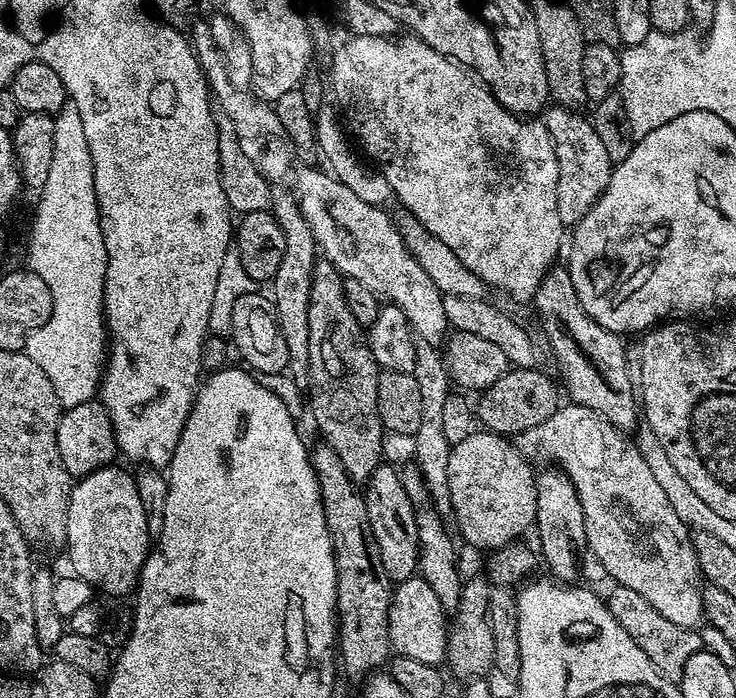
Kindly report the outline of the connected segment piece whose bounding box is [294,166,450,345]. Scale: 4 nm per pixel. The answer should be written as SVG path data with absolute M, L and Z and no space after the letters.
M300 166L296 172L296 203L300 206L302 218L310 226L310 230L316 239L316 247L319 255L334 265L340 271L340 275L349 279L362 282L362 286L370 286L376 295L383 298L387 303L396 304L406 314L408 325L419 339L439 345L441 341L449 335L450 325L446 316L446 306L444 305L444 293L430 282L426 275L426 270L418 266L418 262L410 254L404 240L400 237L393 217L384 213L385 209L377 204L362 202L350 186L346 186L341 180L329 174L327 171L319 172L316 166Z

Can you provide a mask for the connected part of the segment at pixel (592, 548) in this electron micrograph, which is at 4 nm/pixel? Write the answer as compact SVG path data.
M571 402L557 408L546 422L537 428L521 432L514 443L524 455L525 460L548 460L549 465L564 472L570 482L574 482L574 490L578 492L578 502L582 502L584 521L586 522L587 551L594 558L599 558L602 566L610 570L617 584L630 586L662 614L662 618L670 618L670 622L678 622L683 628L699 629L705 623L702 606L702 577L698 558L694 554L690 528L685 525L666 498L665 491L658 486L653 473L646 466L637 445L628 440L621 429L603 420L597 412Z

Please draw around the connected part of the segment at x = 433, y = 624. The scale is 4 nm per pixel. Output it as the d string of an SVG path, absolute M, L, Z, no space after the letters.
M420 575L406 578L395 585L388 625L390 626L392 651L395 655L415 658L417 662L437 666L445 663L448 655L450 620L442 602L438 602L438 594L434 594L430 582L423 580Z

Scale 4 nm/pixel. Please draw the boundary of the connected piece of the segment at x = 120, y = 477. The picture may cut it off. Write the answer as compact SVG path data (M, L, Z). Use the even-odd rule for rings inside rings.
M109 466L79 477L68 494L68 543L71 571L90 582L93 589L112 596L135 593L140 571L150 551L146 510L138 498L136 477L124 468Z

